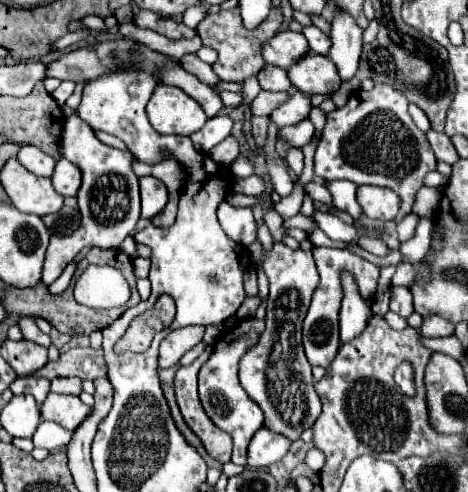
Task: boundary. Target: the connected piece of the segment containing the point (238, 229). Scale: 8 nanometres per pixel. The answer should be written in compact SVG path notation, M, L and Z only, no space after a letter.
M223 201L219 211L217 211L217 217L219 217L219 223L221 223L223 231L237 245L249 247L251 243L255 243L255 239L257 239L257 225L255 225L251 209L247 209L247 207L233 207L227 201Z

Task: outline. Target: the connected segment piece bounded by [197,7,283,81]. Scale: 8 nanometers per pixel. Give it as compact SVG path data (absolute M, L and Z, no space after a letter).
M239 7L229 9L229 11L219 11L215 15L207 15L199 25L199 37L203 41L205 47L213 47L219 57L213 63L213 71L221 77L221 81L245 81L251 75L257 75L259 69L263 69L265 61L261 57L261 45L263 41L271 39L279 27L283 25L283 15L281 15L281 7L271 7L269 17L261 23L261 27L255 29L245 29L241 15L239 15Z

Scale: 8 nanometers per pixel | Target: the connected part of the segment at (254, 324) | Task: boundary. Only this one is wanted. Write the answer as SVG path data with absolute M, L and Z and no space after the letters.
M243 319L235 327L227 329L225 335L217 339L215 349L211 353L211 359L207 359L207 363L199 371L199 399L203 403L203 409L219 429L223 429L223 431L227 431L231 435L231 439L235 443L231 461L237 463L237 465L247 463L249 441L255 435L255 431L263 427L263 419L265 419L261 407L243 391L243 387L239 383L239 375L237 375L239 373L239 359L255 343L259 343L263 327L265 327L265 321Z

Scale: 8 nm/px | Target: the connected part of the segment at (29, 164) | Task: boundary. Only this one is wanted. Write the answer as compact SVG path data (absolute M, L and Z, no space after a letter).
M25 145L19 149L17 153L17 161L27 169L31 171L33 175L39 175L39 177L51 177L53 173L53 167L55 167L55 159L49 157L47 153L43 153L41 149L33 147L33 145Z

